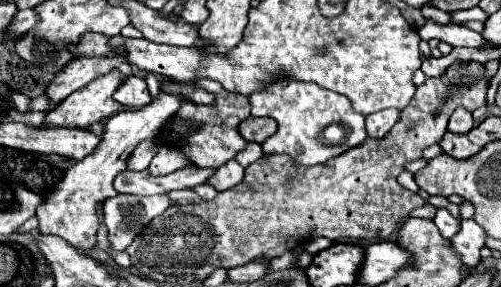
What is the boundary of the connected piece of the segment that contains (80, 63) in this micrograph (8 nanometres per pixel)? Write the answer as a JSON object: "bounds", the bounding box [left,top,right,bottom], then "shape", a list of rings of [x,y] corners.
{"bounds":[46,56,132,104],"shape":[[[118,56],[118,60],[110,60],[110,58],[98,58],[98,60],[80,58],[78,60],[76,58],[72,62],[68,62],[68,66],[64,66],[64,70],[52,80],[52,84],[48,86],[46,94],[50,96],[50,100],[54,104],[58,104],[62,98],[66,98],[68,94],[72,94],[76,88],[86,86],[98,74],[104,74],[104,72],[114,70],[114,68],[118,68],[126,76],[132,74],[132,68],[120,56]]]}

